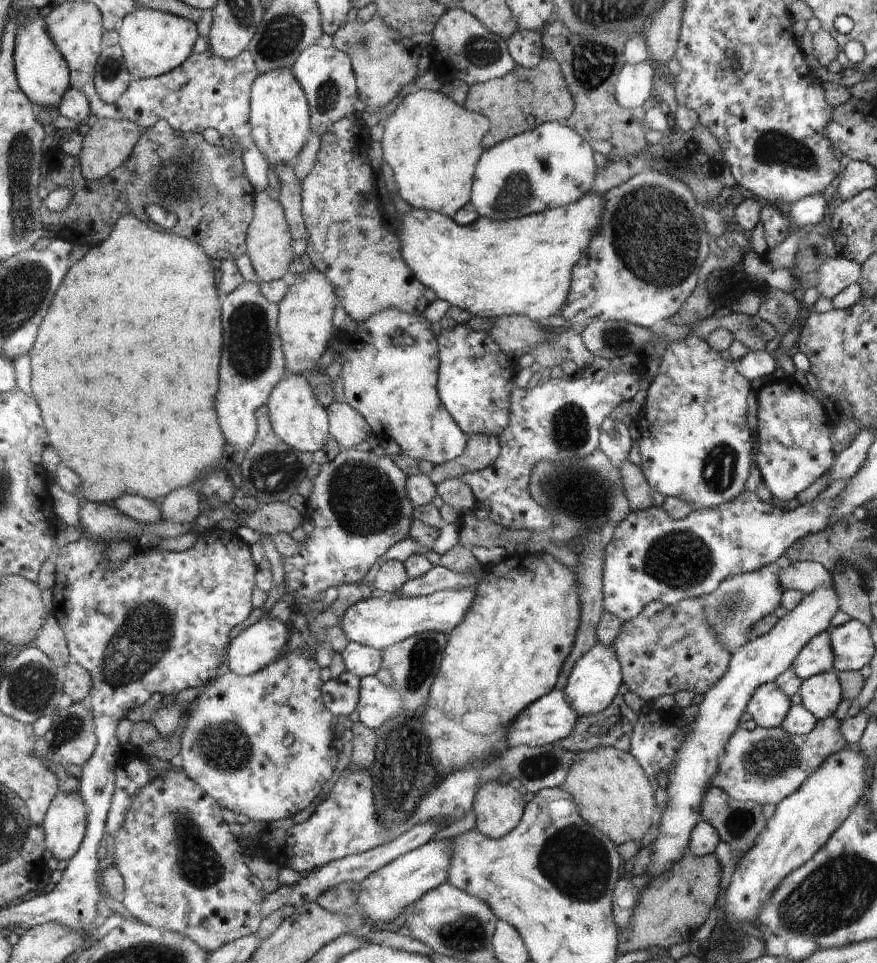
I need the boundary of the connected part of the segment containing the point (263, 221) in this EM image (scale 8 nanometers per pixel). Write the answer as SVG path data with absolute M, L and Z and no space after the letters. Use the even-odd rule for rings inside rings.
M258 191L256 198L256 224L252 224L252 232L247 232L248 251L254 272L260 283L268 283L282 278L294 260L293 238L290 226L283 212L283 206L279 204L278 198L272 198L269 192Z

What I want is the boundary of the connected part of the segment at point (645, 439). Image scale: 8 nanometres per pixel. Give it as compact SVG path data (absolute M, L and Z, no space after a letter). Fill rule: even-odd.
M692 336L692 338L683 338L679 341L673 341L668 343L666 352L662 356L660 362L659 374L654 381L650 384L648 392L646 394L646 401L643 405L644 420L648 428L642 430L639 428L640 437L638 444L640 445L640 456L642 457L642 464L639 468L644 474L646 481L652 494L658 492L665 497L671 497L683 502L686 502L693 511L700 511L701 509L710 509L720 507L722 504L731 502L739 498L744 490L744 480L746 476L750 474L750 450L752 450L752 440L750 440L750 432L748 432L748 426L746 426L746 412L748 412L748 404L746 404L746 398L750 394L750 384L748 384L746 377L742 376L738 372L734 361L725 360L716 352L710 348L706 340Z

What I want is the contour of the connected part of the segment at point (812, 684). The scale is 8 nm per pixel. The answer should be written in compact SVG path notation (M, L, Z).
M834 670L804 679L799 690L802 705L814 714L818 722L832 716L843 700Z

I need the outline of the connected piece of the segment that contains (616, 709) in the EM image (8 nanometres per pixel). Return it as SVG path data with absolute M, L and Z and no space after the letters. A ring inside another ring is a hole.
M618 694L603 712L580 715L572 735L558 744L578 754L591 752L597 747L613 747L621 752L629 752L630 736L638 720L639 712L629 708L623 696Z

